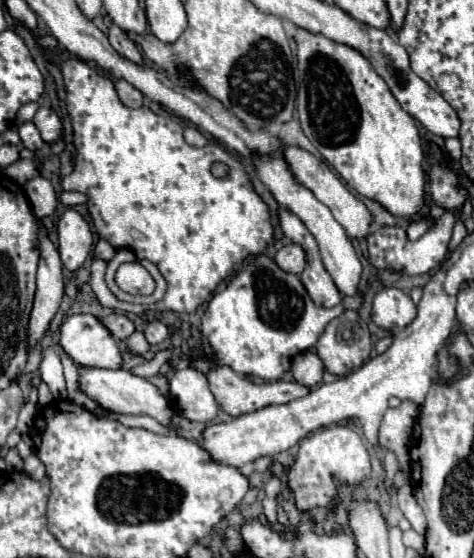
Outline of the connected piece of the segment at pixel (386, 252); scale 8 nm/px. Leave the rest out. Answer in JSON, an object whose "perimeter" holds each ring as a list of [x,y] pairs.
{"perimeter":[[[444,212],[440,218],[432,220],[432,226],[428,228],[428,232],[422,238],[418,238],[416,242],[410,242],[406,230],[402,227],[382,227],[380,230],[376,230],[374,234],[368,236],[368,252],[370,252],[372,266],[396,270],[396,272],[406,274],[406,276],[426,274],[430,270],[438,268],[446,260],[446,256],[448,256],[448,242],[452,238],[454,222],[456,222],[456,216],[450,214],[450,212]]]}

